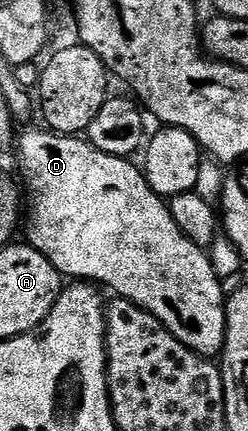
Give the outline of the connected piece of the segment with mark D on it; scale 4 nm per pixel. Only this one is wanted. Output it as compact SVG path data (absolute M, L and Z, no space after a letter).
M45 127L30 129L23 137L21 134L16 141L17 153L24 197L30 200L30 222L24 225L28 244L48 258L63 278L107 285L114 295L160 319L184 347L199 357L217 358L226 330L223 278L216 275L209 252L192 243L192 239L176 227L169 204L152 191L145 172L139 166L137 169L133 160L100 151L85 136L55 133Z

